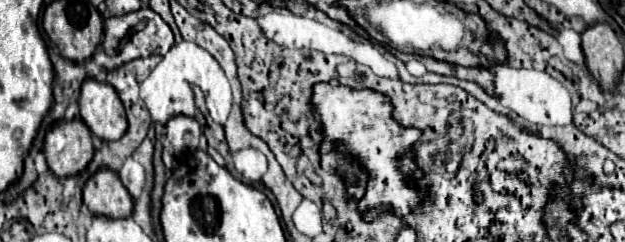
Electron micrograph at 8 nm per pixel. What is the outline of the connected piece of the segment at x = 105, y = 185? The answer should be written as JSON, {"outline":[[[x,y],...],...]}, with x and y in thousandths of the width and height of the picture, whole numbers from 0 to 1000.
{"outline":[[[155,702],[133,777],[133,835],[146,884],[203,901],[213,876],[213,818],[181,702]]]}

